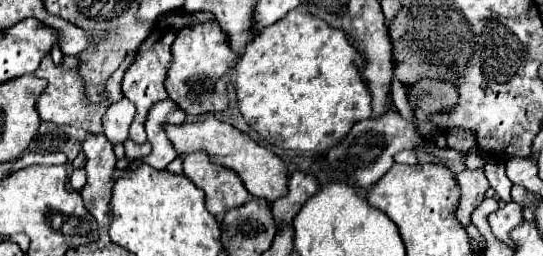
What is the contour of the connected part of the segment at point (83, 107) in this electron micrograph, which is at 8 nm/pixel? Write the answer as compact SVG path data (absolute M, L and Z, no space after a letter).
M47 54L39 66L39 70L35 70L35 76L37 78L45 78L47 80L47 88L41 92L41 96L37 98L37 104L35 104L35 110L39 112L39 118L45 120L45 122L53 122L53 124L65 124L65 126L77 126L77 128L83 128L85 132L93 132L93 134L99 134L103 132L103 124L101 124L101 118L107 110L107 106L111 106L111 102L117 102L119 98L123 98L123 92L121 92L121 80L123 80L123 74L127 70L127 66L131 66L135 54L127 54L127 58L121 62L119 70L115 70L109 80L107 80L107 100L103 104L89 104L89 100L85 98L85 92L83 92L83 80L79 76L79 60L77 56L63 56L63 62L61 66L55 66L55 62L51 60L51 54Z

